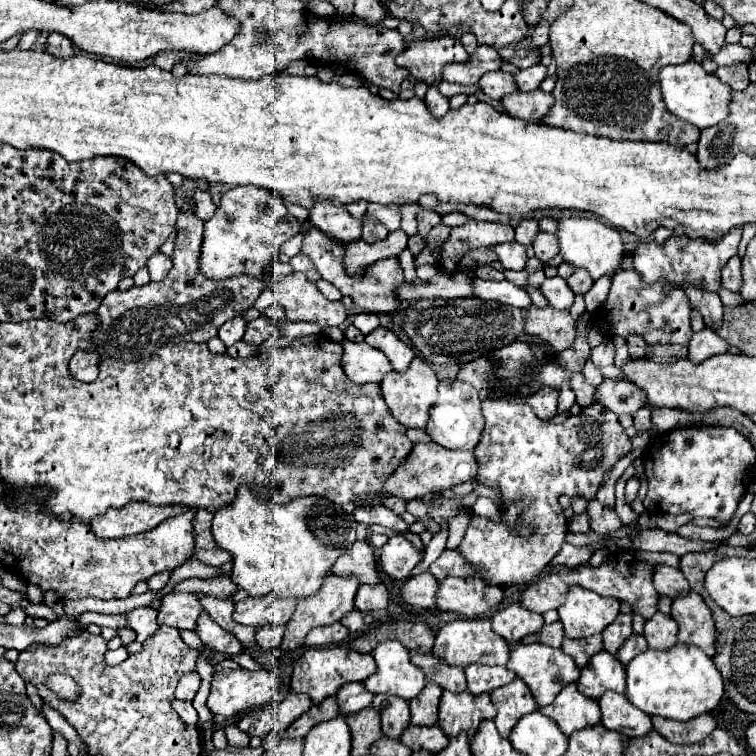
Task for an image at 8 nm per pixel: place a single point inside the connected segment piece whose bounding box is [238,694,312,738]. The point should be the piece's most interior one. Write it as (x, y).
(260, 722)

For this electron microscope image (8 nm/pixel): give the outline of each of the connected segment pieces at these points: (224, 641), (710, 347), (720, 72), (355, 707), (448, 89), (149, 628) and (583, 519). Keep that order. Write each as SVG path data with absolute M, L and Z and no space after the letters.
M204 612L204 616L200 616L198 636L200 636L202 644L214 652L228 654L228 656L236 656L242 652L240 642L232 634L228 634L224 628L220 628L206 612Z
M704 328L692 336L688 346L688 360L692 360L694 364L700 364L710 356L724 354L724 352L728 352L728 344L714 330Z
M732 64L732 66L720 66L716 70L716 76L728 84L732 90L742 92L750 84L748 80L748 66L746 64Z
M362 682L344 684L336 694L336 702L340 706L340 716L360 712L360 710L368 708L372 704L372 698L374 696L364 688Z
M440 82L438 90L440 90L446 98L452 98L454 94L476 94L476 92L480 92L480 86L478 86L478 84L472 84L472 86L462 86L462 84Z
M144 606L144 608L136 608L132 612L128 612L128 622L134 628L134 632L138 634L136 640L144 642L146 638L150 638L156 630L158 630L158 622L156 622L156 610Z
M580 514L580 516L574 516L572 520L568 520L568 532L585 534L591 532L588 516Z

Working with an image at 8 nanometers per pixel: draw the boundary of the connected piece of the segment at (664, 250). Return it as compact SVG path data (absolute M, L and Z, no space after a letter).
M734 228L728 232L720 242L708 242L708 240L688 240L682 232L674 232L672 238L666 244L658 242L642 242L634 254L634 268L642 276L646 284L654 284L656 280L666 280L672 286L684 288L684 284L690 284L694 288L702 288L706 292L718 292L720 290L720 272L724 264L738 254L738 244L742 238L742 230Z

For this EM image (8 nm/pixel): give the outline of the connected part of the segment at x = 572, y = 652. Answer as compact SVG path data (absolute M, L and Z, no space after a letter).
M600 634L584 638L584 640L564 638L564 644L562 644L562 652L568 654L568 656L572 656L578 668L584 668L594 654L602 652L602 648L604 646L602 646L602 636Z

